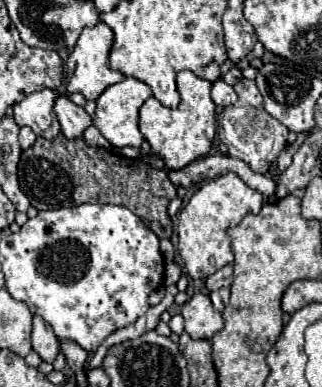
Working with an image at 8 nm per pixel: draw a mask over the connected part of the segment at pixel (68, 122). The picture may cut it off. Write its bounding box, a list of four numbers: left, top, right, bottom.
[55,95,93,139]

